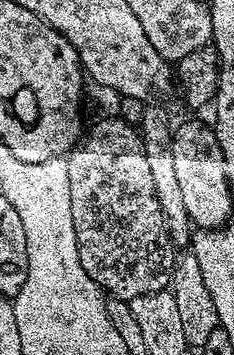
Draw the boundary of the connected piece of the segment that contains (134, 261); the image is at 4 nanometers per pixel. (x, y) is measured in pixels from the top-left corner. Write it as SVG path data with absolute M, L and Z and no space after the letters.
M118 114L104 117L89 132L90 129L81 143L71 148L65 157L80 266L84 266L88 278L97 282L103 293L116 299L129 301L140 294L165 292L171 287L176 249L170 241L164 210L160 210L160 198L156 198L156 186L152 182L148 154L144 154L142 133Z

